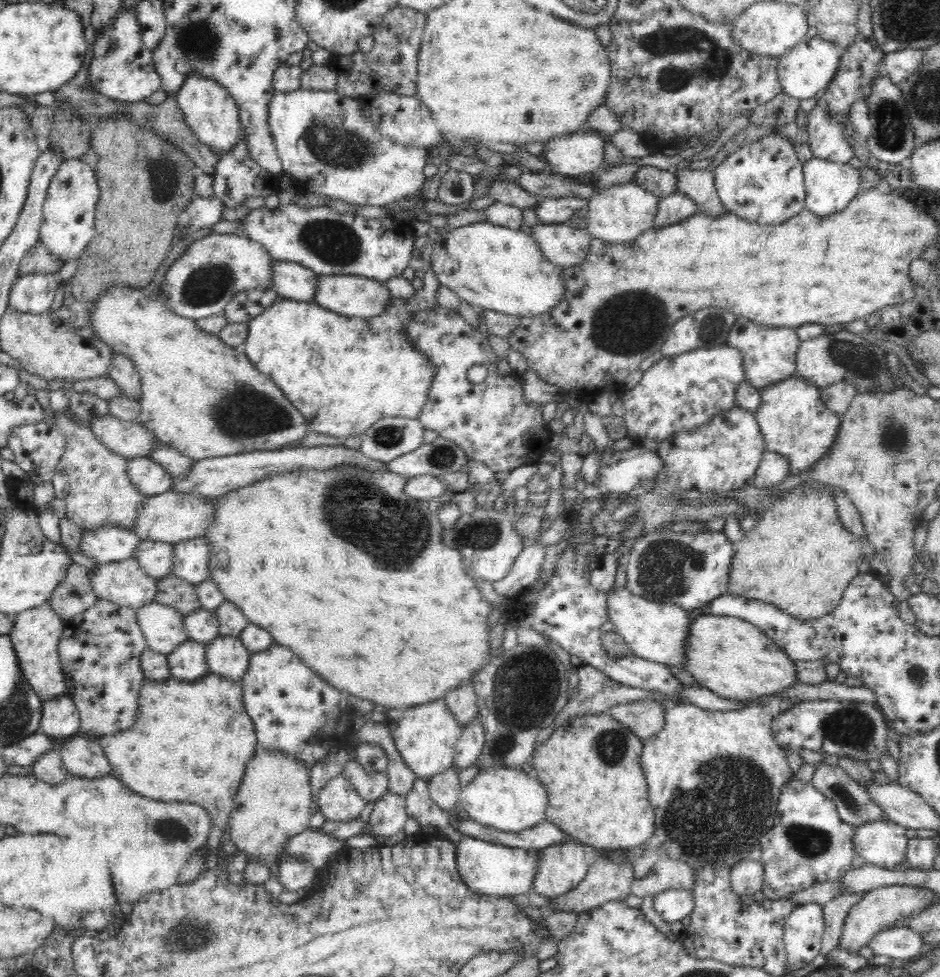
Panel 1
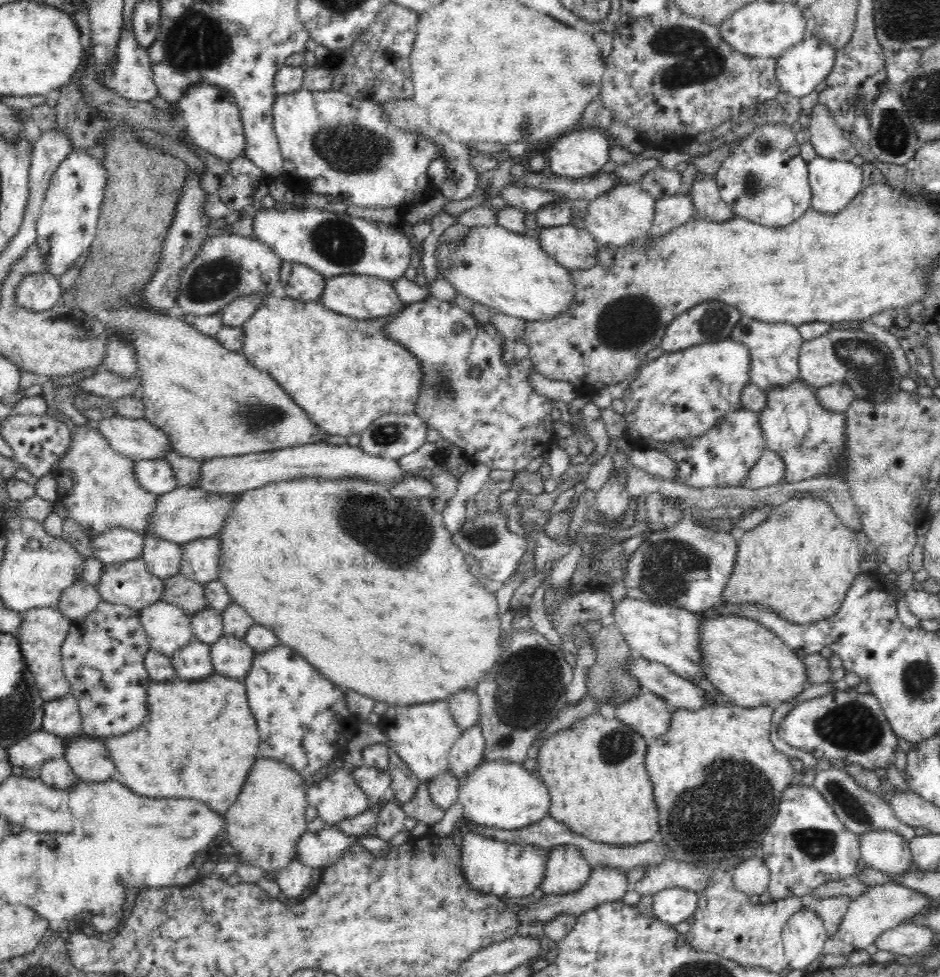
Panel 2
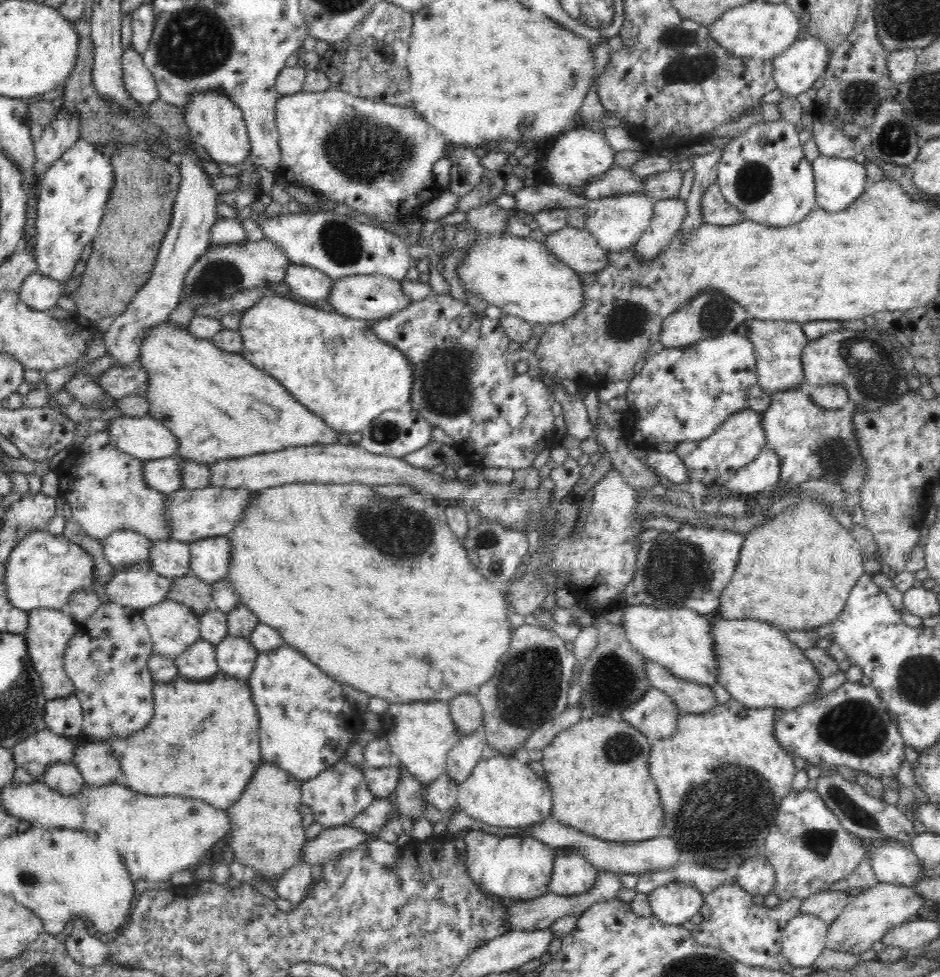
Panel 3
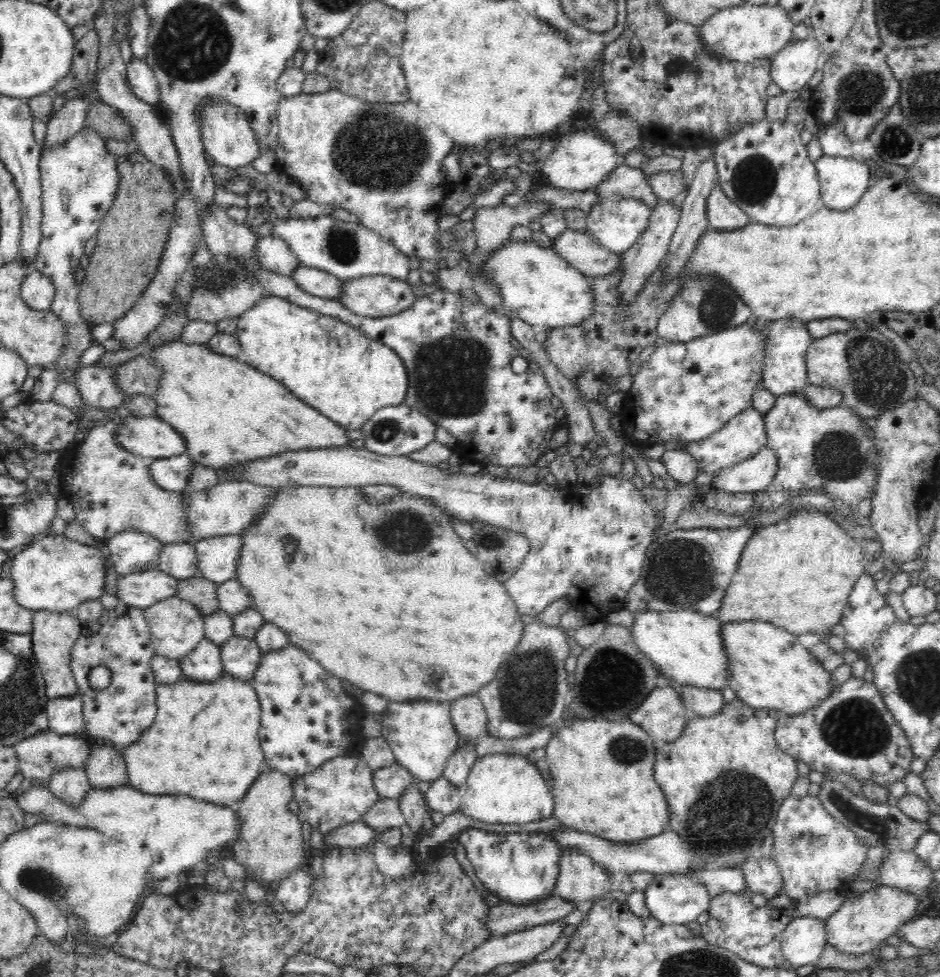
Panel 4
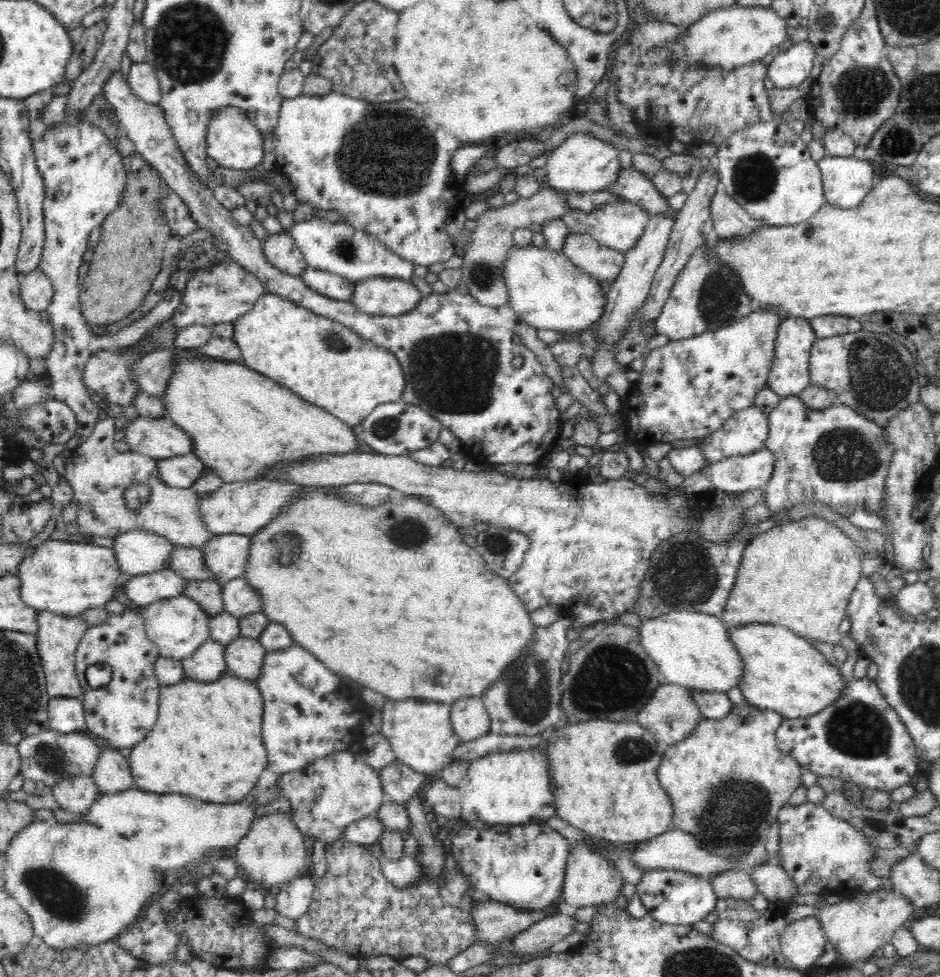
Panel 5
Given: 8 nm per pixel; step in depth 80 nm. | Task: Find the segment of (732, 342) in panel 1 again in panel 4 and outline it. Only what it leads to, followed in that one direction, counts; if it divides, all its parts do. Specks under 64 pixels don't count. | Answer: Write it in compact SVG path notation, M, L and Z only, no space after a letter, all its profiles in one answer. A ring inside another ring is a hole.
M795 318L769 321L762 328L765 334L766 356L764 356L762 386L772 394L785 395L800 392L807 384L807 351L814 338L804 322Z

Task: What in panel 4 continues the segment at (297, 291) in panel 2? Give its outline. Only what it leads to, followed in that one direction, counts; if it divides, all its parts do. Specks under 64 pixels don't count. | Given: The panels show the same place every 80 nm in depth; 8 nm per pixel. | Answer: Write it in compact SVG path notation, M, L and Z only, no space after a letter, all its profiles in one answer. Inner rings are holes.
M300 265L292 275L294 283L308 294L322 298L338 298L344 282L325 270Z

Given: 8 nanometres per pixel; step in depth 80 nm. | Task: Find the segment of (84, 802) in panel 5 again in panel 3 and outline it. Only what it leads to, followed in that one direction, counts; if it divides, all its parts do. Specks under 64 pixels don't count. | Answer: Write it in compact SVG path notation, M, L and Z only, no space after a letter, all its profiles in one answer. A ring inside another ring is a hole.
M66 762L50 764L40 779L52 790L66 796L78 794L80 789L86 785L76 766Z

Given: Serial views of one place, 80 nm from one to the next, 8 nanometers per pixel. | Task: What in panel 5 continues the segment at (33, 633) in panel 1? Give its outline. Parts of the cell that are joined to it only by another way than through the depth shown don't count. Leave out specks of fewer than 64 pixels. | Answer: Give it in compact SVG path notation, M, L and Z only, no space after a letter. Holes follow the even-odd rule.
M39 611L36 617L37 653L47 680L47 694L50 697L81 697L82 687L75 671L75 652L84 631L89 627L85 620L56 614L50 611Z

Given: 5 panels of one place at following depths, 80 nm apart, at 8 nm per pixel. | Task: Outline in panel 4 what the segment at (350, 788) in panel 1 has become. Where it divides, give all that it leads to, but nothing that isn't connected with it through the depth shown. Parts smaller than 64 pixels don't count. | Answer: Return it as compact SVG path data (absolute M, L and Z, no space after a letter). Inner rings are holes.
M349 754L324 762L316 771L304 776L292 776L293 800L298 804L296 815L301 824L308 823L324 836L336 828L360 821L367 810L381 798L372 782L373 771L357 756Z

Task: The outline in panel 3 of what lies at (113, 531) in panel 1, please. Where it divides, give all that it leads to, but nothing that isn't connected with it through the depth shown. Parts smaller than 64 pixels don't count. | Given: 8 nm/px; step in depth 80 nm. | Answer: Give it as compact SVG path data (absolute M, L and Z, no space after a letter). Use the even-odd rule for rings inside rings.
M115 530L102 540L106 560L114 571L128 565L146 565L153 541L135 530Z

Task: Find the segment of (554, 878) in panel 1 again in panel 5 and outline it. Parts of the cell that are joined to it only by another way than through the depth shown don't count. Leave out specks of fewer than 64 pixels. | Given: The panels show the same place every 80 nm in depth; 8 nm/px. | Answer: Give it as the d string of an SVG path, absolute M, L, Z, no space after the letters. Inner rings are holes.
M578 842L568 855L559 898L562 898L561 902L568 906L574 906L574 908L605 905L616 902L624 883L625 880L612 861L608 861L594 852L584 842Z

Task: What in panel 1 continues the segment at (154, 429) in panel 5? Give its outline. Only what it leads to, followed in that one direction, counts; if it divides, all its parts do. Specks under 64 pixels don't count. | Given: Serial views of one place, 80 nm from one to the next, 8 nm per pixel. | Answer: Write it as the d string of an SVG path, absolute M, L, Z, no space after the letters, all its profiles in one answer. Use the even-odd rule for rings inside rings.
M112 415L93 417L87 422L91 431L110 450L125 456L128 460L146 457L160 443L143 424L118 420Z

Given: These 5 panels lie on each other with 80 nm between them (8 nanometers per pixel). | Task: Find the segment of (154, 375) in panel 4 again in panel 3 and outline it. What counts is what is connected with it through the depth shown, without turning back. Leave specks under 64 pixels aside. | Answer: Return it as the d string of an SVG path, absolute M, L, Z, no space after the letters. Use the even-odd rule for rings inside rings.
M139 360L130 366L110 367L95 382L103 388L110 400L117 400L128 395L144 395L148 388L147 372L141 367Z

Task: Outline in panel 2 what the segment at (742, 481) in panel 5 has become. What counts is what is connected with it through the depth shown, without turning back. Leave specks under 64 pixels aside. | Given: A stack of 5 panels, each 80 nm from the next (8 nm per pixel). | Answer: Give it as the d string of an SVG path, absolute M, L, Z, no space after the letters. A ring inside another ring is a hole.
M768 448L762 453L748 476L740 486L742 488L765 488L784 481L786 465L779 454Z

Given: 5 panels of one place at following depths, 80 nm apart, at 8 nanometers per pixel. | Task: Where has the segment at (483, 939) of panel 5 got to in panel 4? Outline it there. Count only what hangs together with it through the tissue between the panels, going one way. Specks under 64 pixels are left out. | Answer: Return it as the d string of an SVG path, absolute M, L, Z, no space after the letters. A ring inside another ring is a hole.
M552 896L529 904L503 902L490 908L486 927L490 929L490 936L495 937L561 920L573 910L576 910L576 903Z

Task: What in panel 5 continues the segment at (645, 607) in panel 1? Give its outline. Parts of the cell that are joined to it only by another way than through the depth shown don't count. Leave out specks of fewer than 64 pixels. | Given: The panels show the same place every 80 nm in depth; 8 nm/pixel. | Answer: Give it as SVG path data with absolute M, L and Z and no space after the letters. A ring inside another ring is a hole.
M672 611L656 618L641 620L639 643L672 684L700 692L729 692L741 682L743 664L729 637L730 627L720 616Z

